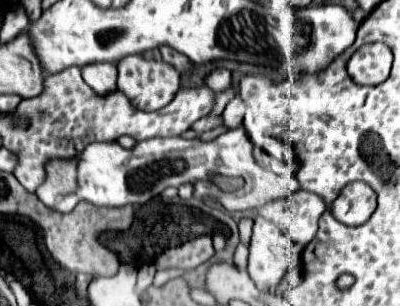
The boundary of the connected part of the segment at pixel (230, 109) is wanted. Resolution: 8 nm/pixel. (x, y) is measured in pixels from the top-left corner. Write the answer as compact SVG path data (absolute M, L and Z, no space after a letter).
M234 96L226 104L226 108L222 112L222 120L228 128L238 128L238 126L242 126L242 118L244 118L244 102L240 96Z

